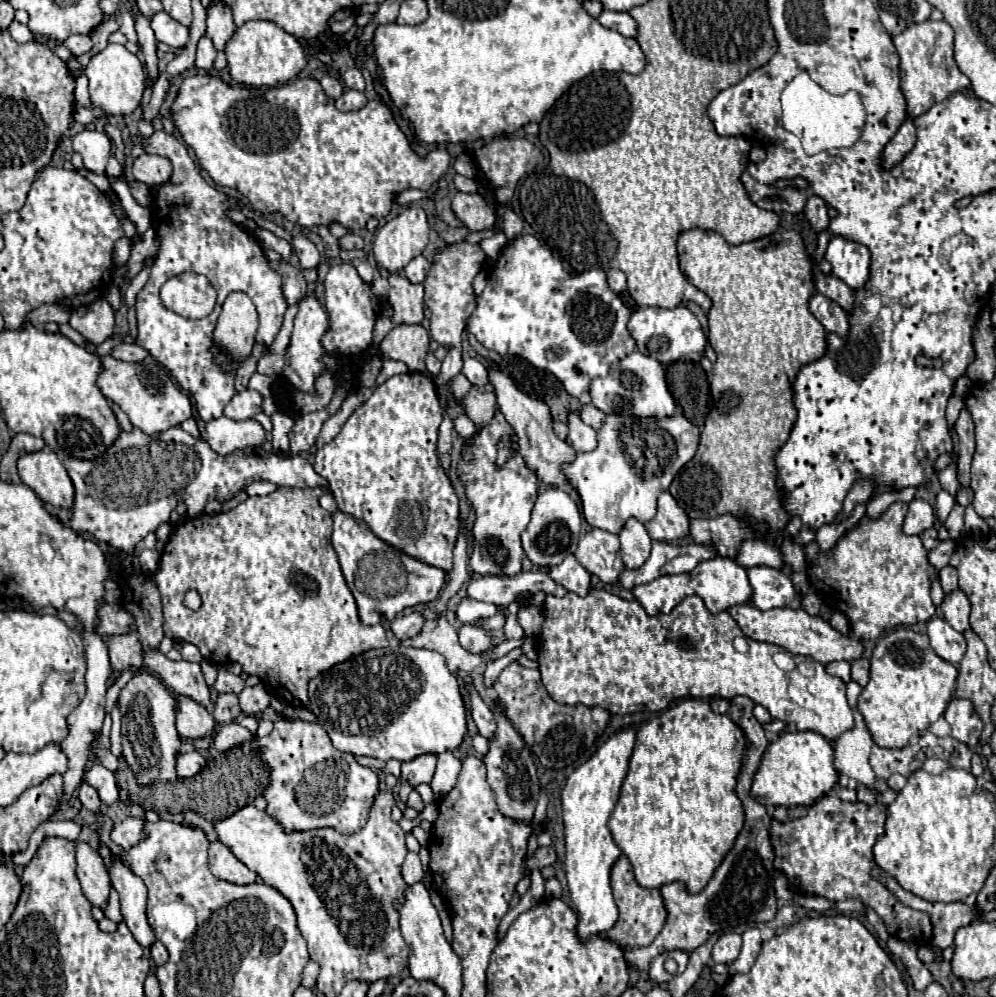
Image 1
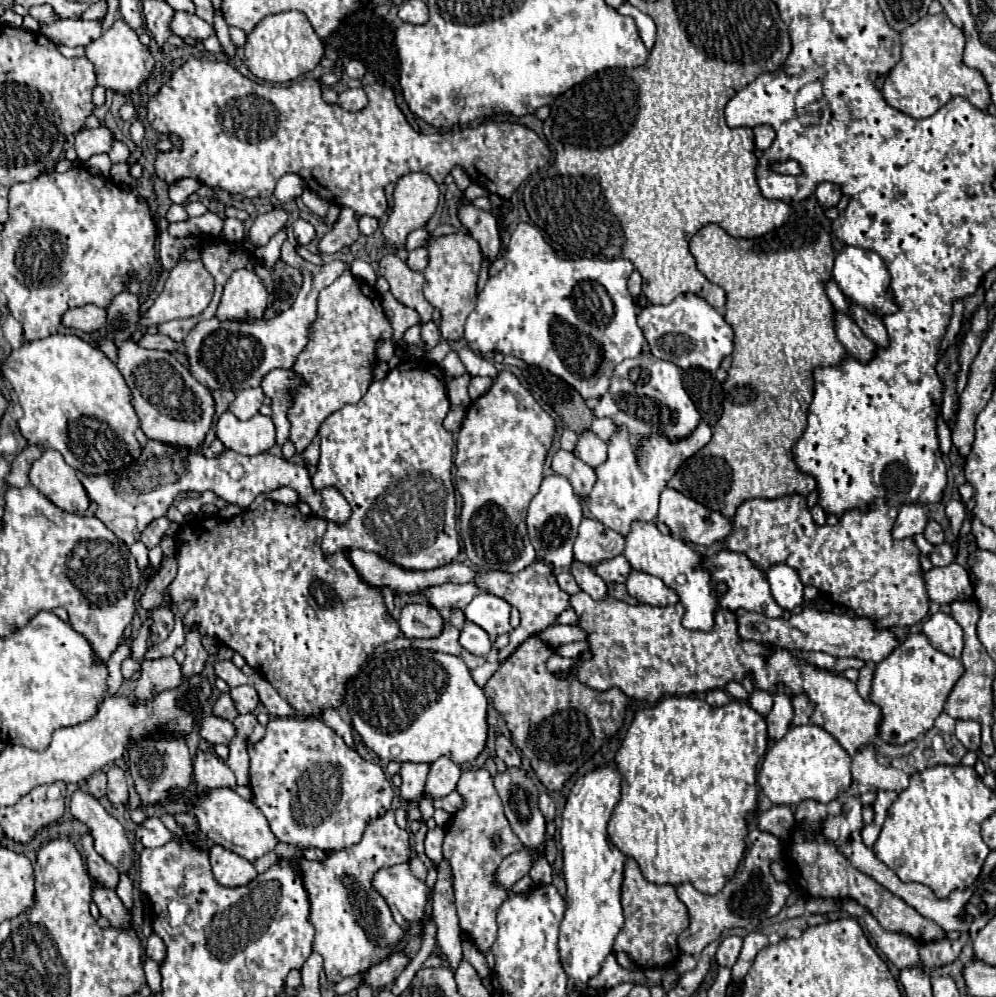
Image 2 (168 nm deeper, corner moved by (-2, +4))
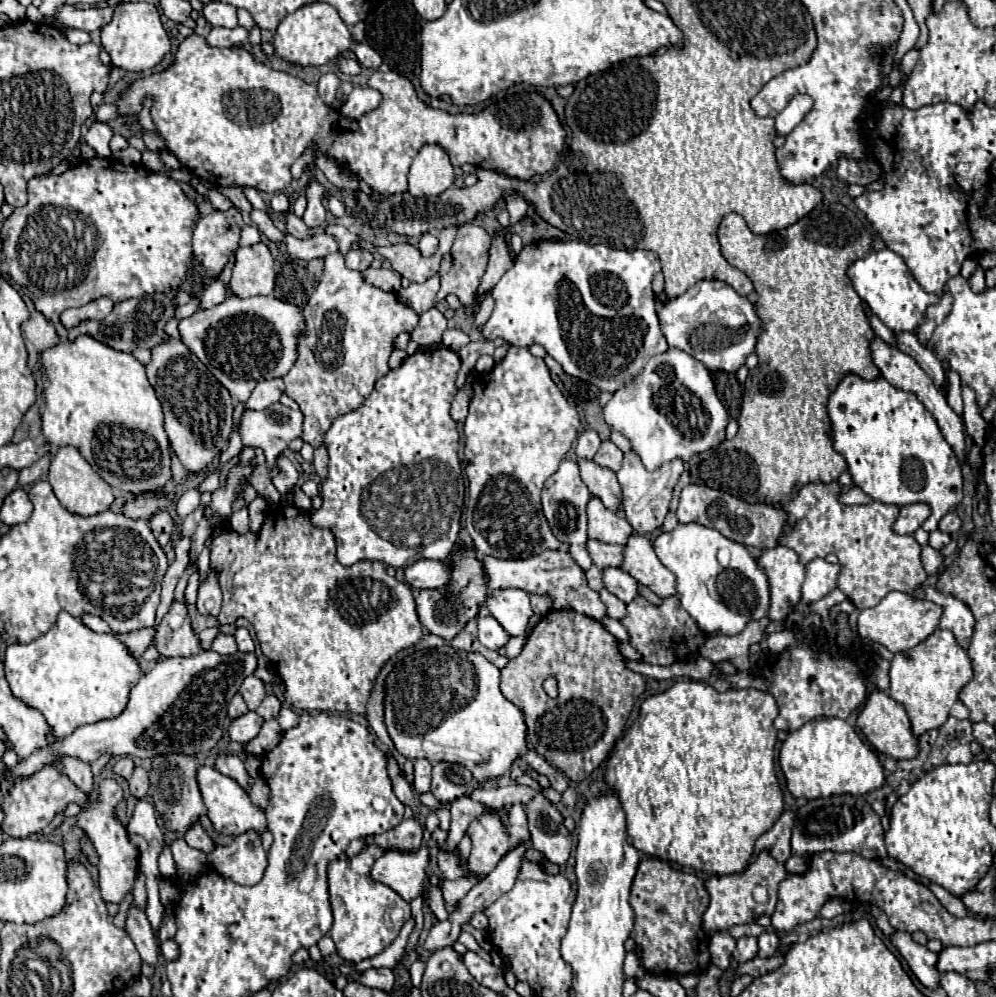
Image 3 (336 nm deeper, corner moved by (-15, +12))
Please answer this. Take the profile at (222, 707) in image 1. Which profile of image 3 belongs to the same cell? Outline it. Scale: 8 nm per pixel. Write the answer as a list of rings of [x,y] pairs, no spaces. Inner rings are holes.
[[[237,694],[237,696],[231,700],[231,704],[229,704],[229,716],[231,716],[231,720],[235,720],[235,718],[243,716],[245,712],[249,712],[249,710],[247,710],[243,698]]]

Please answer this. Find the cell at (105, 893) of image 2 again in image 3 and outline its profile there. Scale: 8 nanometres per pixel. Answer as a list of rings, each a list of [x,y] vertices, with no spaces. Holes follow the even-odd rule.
[[[131,906],[129,910],[129,918],[127,918],[127,926],[125,926],[127,934],[131,936],[131,940],[135,942],[141,960],[147,962],[149,966],[157,966],[157,958],[159,958],[159,942],[151,930],[151,924],[145,916],[143,910]]]

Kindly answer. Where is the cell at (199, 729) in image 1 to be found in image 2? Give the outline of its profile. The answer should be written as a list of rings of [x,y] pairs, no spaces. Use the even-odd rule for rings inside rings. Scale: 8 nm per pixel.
[[[204,716],[198,728],[198,734],[210,744],[228,744],[234,736],[234,724],[216,716]]]

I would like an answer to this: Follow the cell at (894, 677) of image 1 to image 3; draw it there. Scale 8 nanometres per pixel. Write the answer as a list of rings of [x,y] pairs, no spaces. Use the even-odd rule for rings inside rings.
[[[937,628],[927,640],[923,640],[915,648],[895,654],[889,676],[891,676],[889,696],[905,708],[911,720],[913,734],[921,736],[927,730],[943,726],[951,706],[959,698],[961,688],[971,680],[973,668],[971,668],[971,658],[955,642],[953,634],[949,630]]]

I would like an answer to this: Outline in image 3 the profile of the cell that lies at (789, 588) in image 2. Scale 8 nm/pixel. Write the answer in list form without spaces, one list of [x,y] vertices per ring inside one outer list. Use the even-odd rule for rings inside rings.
[[[821,558],[811,560],[807,564],[807,578],[803,582],[803,600],[807,602],[815,602],[825,598],[831,590],[837,588],[839,582],[839,572],[841,572],[841,564],[829,564]]]

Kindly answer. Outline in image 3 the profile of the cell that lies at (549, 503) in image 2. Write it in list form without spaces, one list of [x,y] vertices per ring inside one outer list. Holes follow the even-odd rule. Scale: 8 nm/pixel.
[[[563,460],[559,464],[559,470],[545,482],[543,496],[541,496],[543,512],[545,512],[545,518],[547,518],[553,534],[563,544],[569,546],[569,554],[575,558],[575,562],[583,570],[589,570],[593,566],[593,560],[585,550],[585,542],[587,542],[587,514],[585,514],[585,508],[587,508],[589,498],[591,498],[591,494],[589,494],[585,482],[581,480],[577,462],[573,462],[573,460]]]

